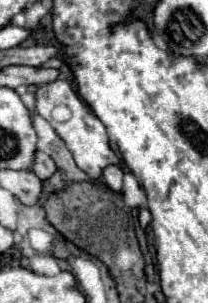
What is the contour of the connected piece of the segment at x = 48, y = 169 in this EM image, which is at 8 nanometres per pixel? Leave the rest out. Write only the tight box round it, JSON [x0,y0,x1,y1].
[33,151,55,181]

